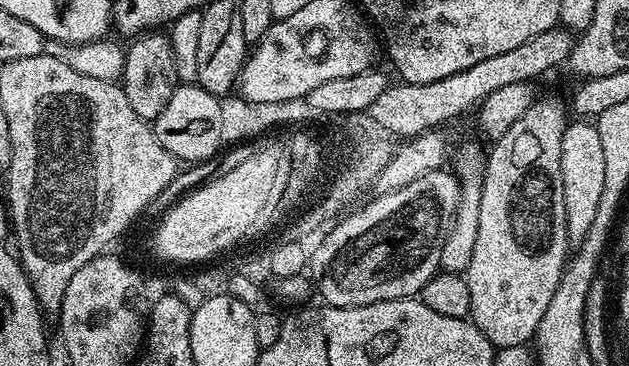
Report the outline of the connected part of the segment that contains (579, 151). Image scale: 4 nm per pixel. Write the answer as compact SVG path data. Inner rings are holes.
M577 118L566 123L561 143L561 177L563 178L563 202L567 210L567 234L574 241L580 240L591 228L595 219L599 198L602 196L606 163L603 162L602 140L596 123Z

